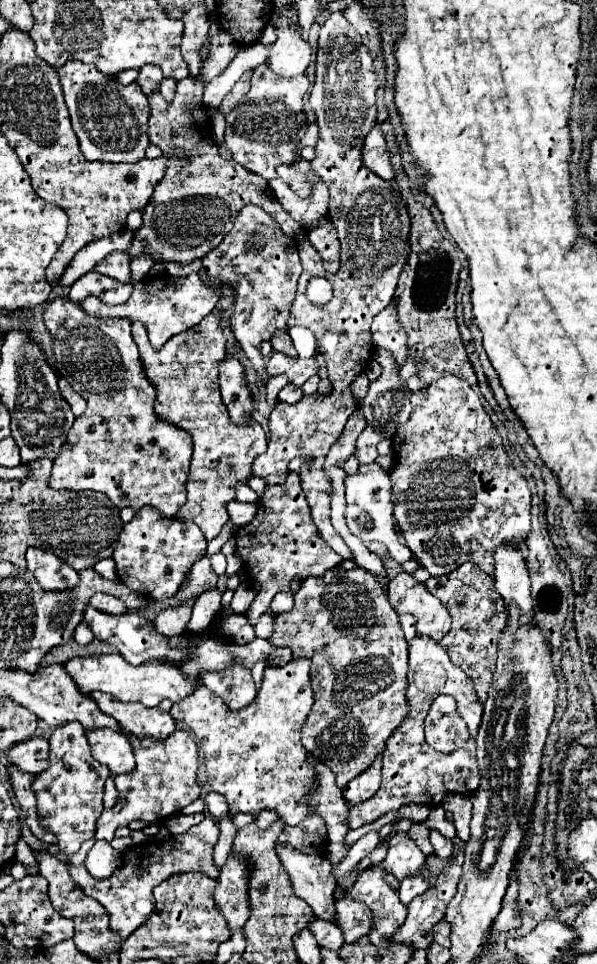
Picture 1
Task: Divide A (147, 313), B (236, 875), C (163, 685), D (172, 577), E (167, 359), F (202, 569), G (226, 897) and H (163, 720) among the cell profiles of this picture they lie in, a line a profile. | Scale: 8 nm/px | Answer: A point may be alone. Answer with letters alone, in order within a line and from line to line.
A
B G
C
D
E
F
H

